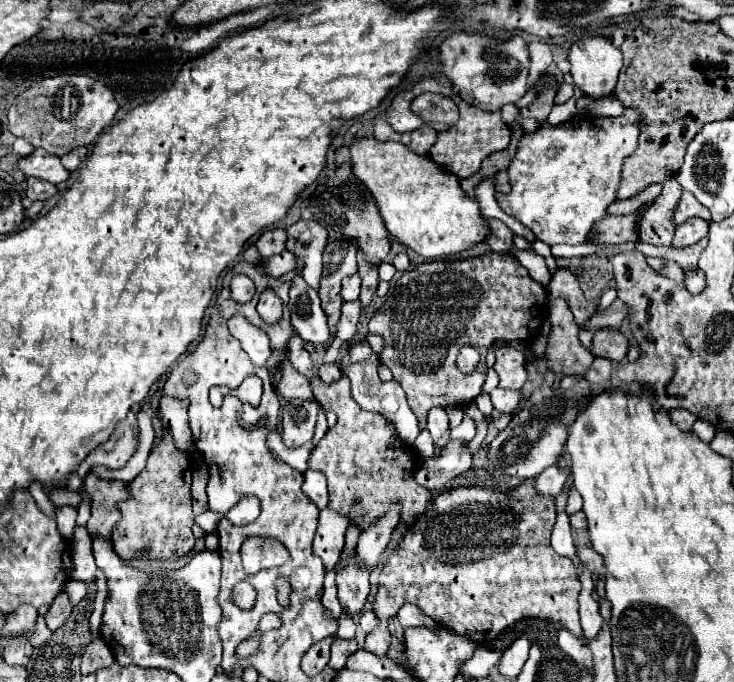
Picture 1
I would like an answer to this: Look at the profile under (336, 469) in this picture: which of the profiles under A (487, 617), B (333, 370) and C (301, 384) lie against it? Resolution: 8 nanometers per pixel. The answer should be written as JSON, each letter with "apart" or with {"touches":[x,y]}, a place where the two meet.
{"A":{"touches":[422,514]},"B":{"touches":[326,382]},"C":{"touches":[301,375]}}

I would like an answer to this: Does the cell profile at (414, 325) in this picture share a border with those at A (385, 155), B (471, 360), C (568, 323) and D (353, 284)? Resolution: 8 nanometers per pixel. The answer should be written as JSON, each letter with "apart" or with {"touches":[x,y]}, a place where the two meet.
{"A":{"touches":[433,259]},"B":{"touches":[477,363]},"C":{"touches":[547,309]},"D":"apart"}

